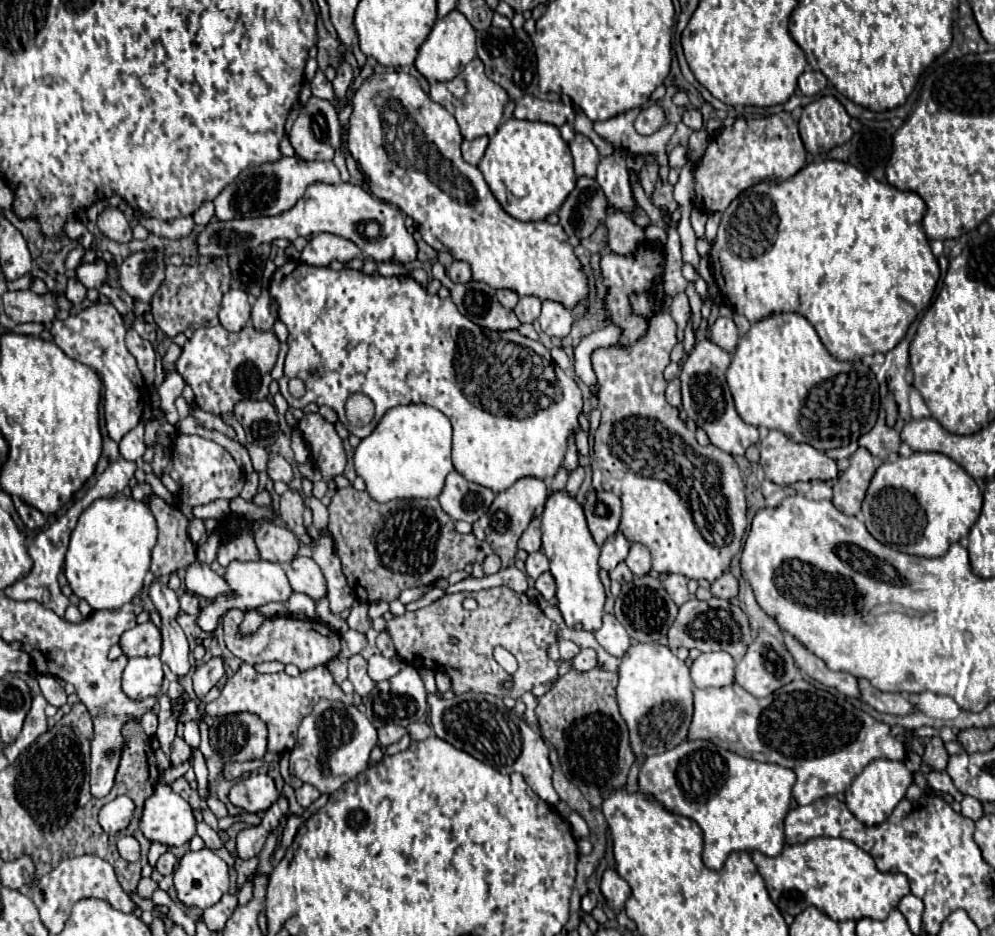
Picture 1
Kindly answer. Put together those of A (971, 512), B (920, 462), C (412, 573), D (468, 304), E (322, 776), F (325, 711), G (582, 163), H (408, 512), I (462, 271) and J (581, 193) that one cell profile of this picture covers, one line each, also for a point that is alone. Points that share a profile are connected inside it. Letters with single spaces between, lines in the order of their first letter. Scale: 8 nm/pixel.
A B
C H
D
E F
G
I
J

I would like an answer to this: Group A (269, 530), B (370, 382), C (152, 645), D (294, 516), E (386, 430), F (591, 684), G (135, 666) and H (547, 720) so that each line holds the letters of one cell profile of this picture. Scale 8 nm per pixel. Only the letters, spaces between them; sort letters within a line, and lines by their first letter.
A
B
C
D
E
F H
G

